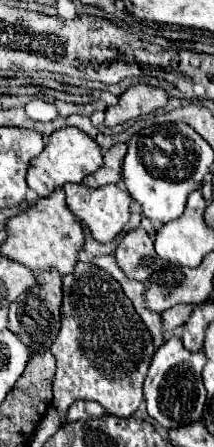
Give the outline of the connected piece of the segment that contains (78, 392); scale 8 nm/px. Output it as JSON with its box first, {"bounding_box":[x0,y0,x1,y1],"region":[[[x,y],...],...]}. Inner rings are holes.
{"bounding_box":[52,262,156,424],"region":[[[78,262],[74,274],[62,278],[64,282],[64,304],[62,304],[62,326],[60,334],[52,344],[52,354],[56,358],[56,376],[54,376],[54,398],[52,408],[60,414],[60,424],[66,424],[66,410],[78,400],[94,400],[108,410],[108,414],[130,418],[142,402],[142,384],[148,374],[148,366],[156,352],[152,334],[148,332],[144,320],[134,310],[128,296],[122,292],[120,284],[110,278],[108,272],[100,270],[94,264]]]}

